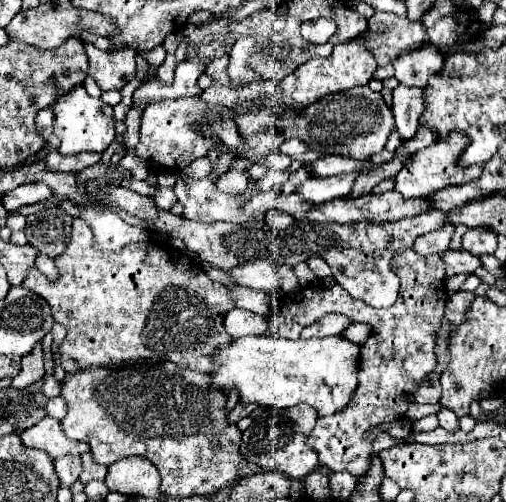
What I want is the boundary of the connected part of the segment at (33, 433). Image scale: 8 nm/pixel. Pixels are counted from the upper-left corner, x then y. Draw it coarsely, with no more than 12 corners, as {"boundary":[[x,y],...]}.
{"boundary":[[43,417],[21,433],[27,447],[53,459],[89,451],[67,439],[59,421]]}

